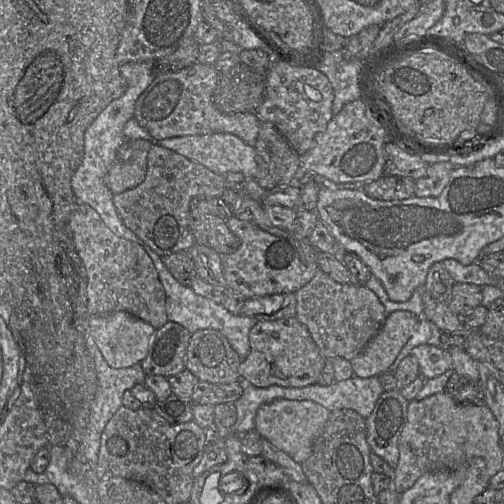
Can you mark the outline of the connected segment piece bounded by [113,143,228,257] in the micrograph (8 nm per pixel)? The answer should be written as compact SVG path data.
M153 143L147 155L147 171L144 181L138 186L114 195L114 205L123 223L160 257L168 256L179 251L189 251L195 245L192 234L192 218L190 201L195 196L220 197L228 188L223 175L216 174L205 166L188 159L181 154L159 143Z

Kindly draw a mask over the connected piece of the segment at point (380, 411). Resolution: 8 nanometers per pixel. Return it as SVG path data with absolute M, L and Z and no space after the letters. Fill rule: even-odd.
M399 390L384 391L368 418L365 419L367 429L367 442L371 450L384 459L392 468L396 469L399 461L398 440L407 421L407 408L409 405Z

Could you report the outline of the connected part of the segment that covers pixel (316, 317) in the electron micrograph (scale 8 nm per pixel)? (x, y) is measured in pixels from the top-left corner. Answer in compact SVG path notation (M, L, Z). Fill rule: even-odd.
M320 269L295 293L295 316L307 327L326 359L342 357L351 361L378 333L388 315L377 295L365 285L338 283Z

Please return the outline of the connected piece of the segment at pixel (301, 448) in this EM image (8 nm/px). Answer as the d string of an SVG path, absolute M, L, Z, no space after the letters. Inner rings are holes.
M276 399L259 407L255 417L255 431L301 464L311 455L313 443L330 414L331 411L311 400Z

